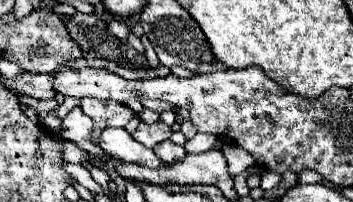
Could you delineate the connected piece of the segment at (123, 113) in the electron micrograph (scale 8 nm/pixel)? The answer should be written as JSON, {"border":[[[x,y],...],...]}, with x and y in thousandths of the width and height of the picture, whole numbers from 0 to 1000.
{"border":[[[232,485],[232,554],[261,584],[266,644],[261,644],[261,703],[278,713],[278,653],[295,634],[351,634],[363,594],[380,574],[374,545],[351,515],[329,515],[323,495],[278,495],[278,485]]]}

